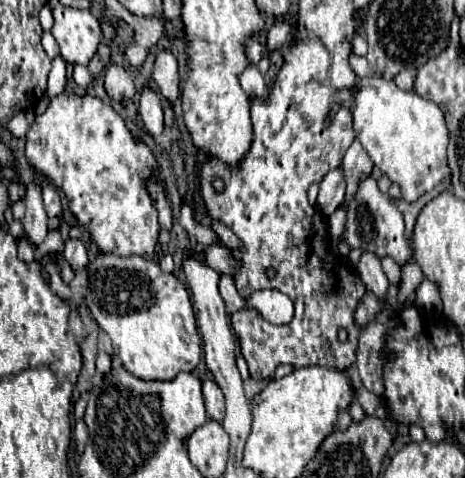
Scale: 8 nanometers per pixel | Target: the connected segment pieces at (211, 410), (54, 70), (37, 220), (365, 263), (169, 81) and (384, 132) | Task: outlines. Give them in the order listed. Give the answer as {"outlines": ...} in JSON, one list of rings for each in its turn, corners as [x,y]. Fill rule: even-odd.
{"outlines":[[[[215,381],[203,383],[203,399],[205,399],[207,417],[221,423],[223,415],[225,415],[225,399],[223,399],[223,393]]],[[[57,55],[51,63],[51,71],[49,71],[49,81],[47,81],[47,95],[53,99],[57,95],[61,95],[67,87],[67,69],[65,69],[65,61]]],[[[37,183],[27,185],[25,205],[27,205],[27,213],[25,213],[21,223],[25,227],[27,239],[31,243],[39,245],[39,243],[43,243],[43,239],[47,235],[47,213],[45,213],[45,207],[41,203],[41,187]]],[[[363,253],[361,261],[357,265],[357,273],[361,277],[361,281],[365,283],[365,287],[379,299],[385,301],[387,299],[387,289],[389,289],[389,281],[381,269],[381,261],[377,255],[373,253]]],[[[159,51],[153,65],[153,81],[165,101],[169,105],[175,103],[179,97],[179,73],[177,73],[177,59],[171,55],[171,51]]],[[[381,77],[359,79],[353,101],[355,139],[369,153],[371,161],[401,187],[405,201],[417,201],[449,175],[447,167],[447,127],[441,109],[415,91],[403,91],[393,81]]]]}

